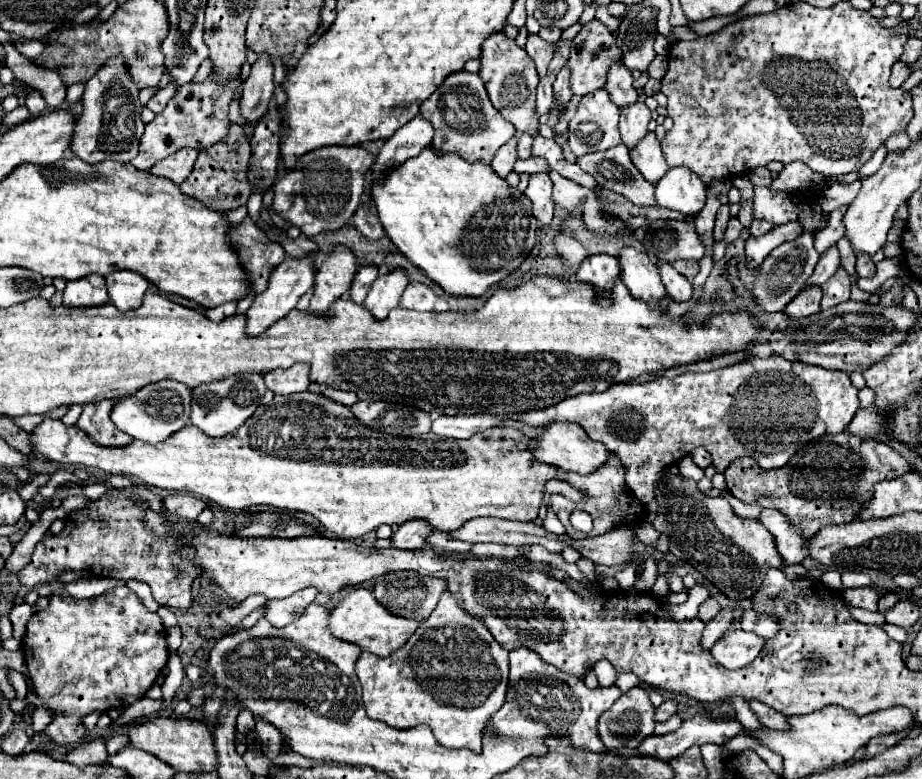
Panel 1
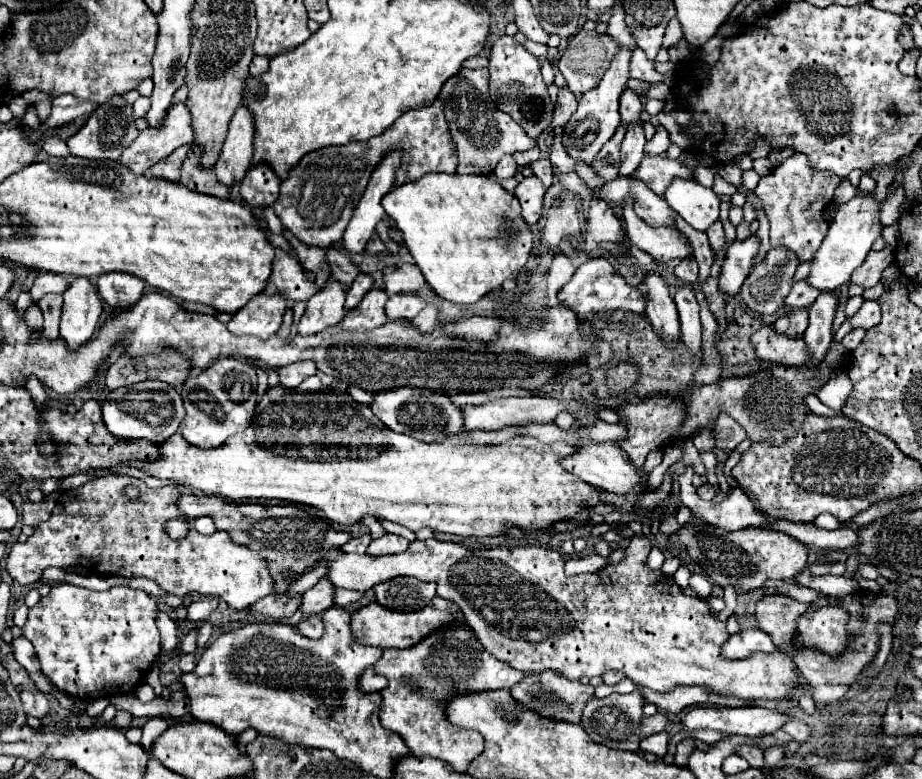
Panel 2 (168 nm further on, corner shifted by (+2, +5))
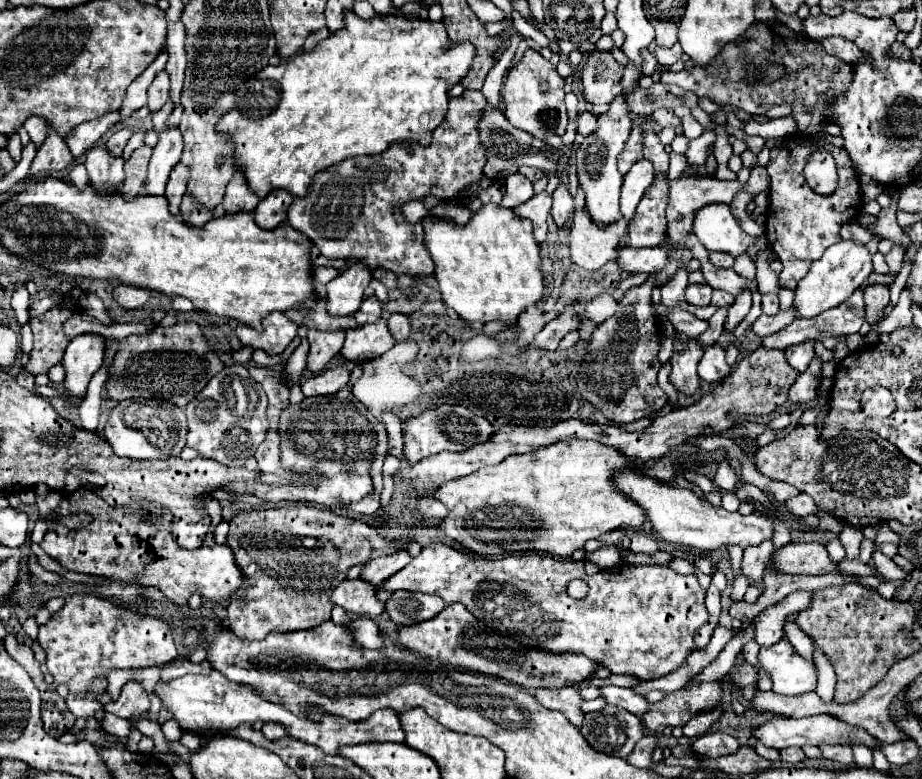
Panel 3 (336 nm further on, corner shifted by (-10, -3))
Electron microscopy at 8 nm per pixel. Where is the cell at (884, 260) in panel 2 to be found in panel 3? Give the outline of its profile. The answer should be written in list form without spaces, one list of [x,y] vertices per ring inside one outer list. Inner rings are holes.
[[[870,285],[864,289],[864,301],[866,301],[866,321],[878,323],[884,315],[886,305],[890,303],[890,291],[886,285]]]

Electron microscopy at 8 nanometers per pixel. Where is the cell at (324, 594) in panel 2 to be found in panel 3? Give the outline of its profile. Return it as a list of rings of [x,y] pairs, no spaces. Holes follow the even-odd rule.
[[[362,579],[342,581],[334,589],[330,599],[334,605],[344,607],[348,613],[362,615],[362,617],[376,617],[386,609],[386,605],[378,601],[374,585],[366,585],[366,581]]]

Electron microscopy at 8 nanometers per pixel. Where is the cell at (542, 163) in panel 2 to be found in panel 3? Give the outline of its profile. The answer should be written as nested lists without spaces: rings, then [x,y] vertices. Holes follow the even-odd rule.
[[[560,185],[554,195],[552,195],[554,203],[552,203],[552,217],[554,217],[554,223],[562,229],[562,227],[568,227],[574,211],[576,211],[576,205],[574,205],[574,199],[572,195],[568,193],[568,189],[564,185]]]

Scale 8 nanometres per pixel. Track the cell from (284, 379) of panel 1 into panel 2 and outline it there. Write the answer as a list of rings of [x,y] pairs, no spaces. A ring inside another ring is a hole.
[[[298,361],[298,363],[292,363],[292,365],[286,365],[282,369],[276,369],[278,377],[280,377],[280,385],[282,387],[288,387],[288,389],[294,389],[298,387],[306,377],[310,375],[316,375],[316,363],[314,361]]]

